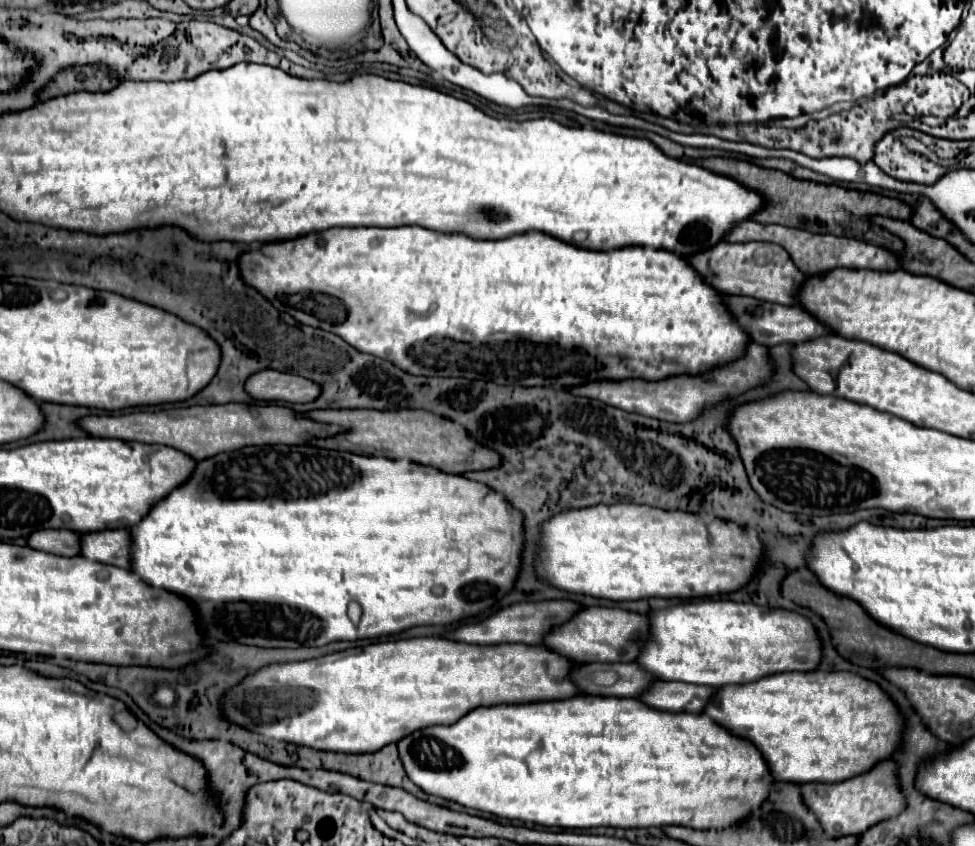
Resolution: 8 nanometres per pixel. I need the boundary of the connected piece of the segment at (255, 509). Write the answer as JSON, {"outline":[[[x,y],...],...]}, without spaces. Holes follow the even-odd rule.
{"outline":[[[248,446],[236,452],[224,452],[224,454],[216,454],[212,458],[206,458],[202,462],[198,462],[194,474],[188,478],[188,482],[184,482],[182,486],[178,486],[174,492],[168,494],[168,498],[160,500],[150,514],[140,520],[140,524],[136,524],[132,528],[132,572],[138,574],[142,580],[146,580],[152,586],[166,586],[166,590],[176,592],[176,594],[184,594],[186,598],[190,598],[194,602],[194,606],[198,608],[200,620],[202,620],[202,628],[208,636],[216,636],[218,640],[226,640],[226,642],[240,642],[240,644],[252,644],[252,646],[264,646],[264,648],[300,648],[300,646],[326,646],[334,640],[360,640],[360,638],[378,638],[378,636],[388,636],[388,634],[398,634],[402,630],[408,630],[412,626],[436,626],[436,624],[452,624],[458,622],[462,618],[470,618],[470,616],[478,616],[480,612],[492,608],[498,600],[502,600],[508,592],[514,590],[514,584],[518,580],[518,572],[520,572],[520,558],[522,558],[522,550],[524,550],[524,516],[520,516],[520,512],[516,512],[516,508],[512,508],[512,504],[508,504],[508,500],[504,500],[504,496],[500,496],[498,492],[492,492],[492,488],[488,488],[486,484],[468,480],[464,476],[458,474],[448,474],[448,472],[440,472],[438,468],[432,466],[424,466],[424,464],[416,464],[410,460],[390,460],[390,458],[376,458],[376,456],[358,456],[358,454],[350,454],[350,452],[338,452],[338,450],[326,450],[326,448],[318,448],[318,446]],[[350,600],[358,600],[358,604],[362,606],[362,618],[360,624],[354,626],[346,614],[346,606]]]}

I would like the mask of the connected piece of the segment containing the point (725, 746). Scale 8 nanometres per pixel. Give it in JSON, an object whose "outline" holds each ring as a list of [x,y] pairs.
{"outline":[[[574,696],[568,700],[554,702],[532,702],[532,704],[500,704],[488,708],[476,708],[462,716],[452,726],[432,726],[418,730],[398,742],[400,758],[406,768],[408,778],[418,784],[424,792],[454,800],[462,806],[496,814],[500,818],[518,818],[524,822],[534,822],[542,826],[558,828],[594,828],[594,826],[612,826],[612,828],[650,828],[650,826],[688,826],[688,828],[726,828],[728,824],[740,824],[748,812],[754,812],[768,796],[774,778],[768,770],[766,760],[756,750],[750,740],[734,736],[706,714],[688,714],[688,712],[656,712],[648,704],[640,704],[636,698],[612,698],[612,696]]]}

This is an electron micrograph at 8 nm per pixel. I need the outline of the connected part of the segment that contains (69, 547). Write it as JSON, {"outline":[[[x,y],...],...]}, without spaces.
{"outline":[[[40,530],[28,538],[28,546],[34,550],[58,554],[58,556],[78,556],[82,534],[78,532],[52,532]]]}

